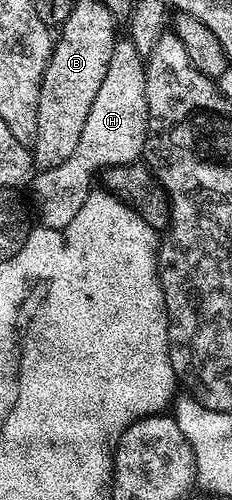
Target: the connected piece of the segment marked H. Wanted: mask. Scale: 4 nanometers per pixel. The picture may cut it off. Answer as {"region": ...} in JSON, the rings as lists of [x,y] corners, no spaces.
{"region":[[[128,38],[116,42],[109,69],[83,123],[81,137],[73,153],[58,167],[41,169],[33,179],[39,223],[43,227],[63,231],[92,191],[96,173],[99,175],[109,168],[131,164],[143,155],[145,134],[148,132],[145,63]]]}

